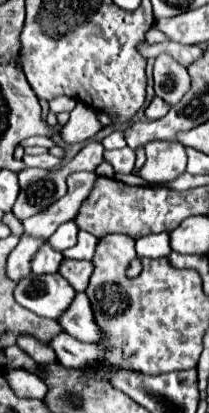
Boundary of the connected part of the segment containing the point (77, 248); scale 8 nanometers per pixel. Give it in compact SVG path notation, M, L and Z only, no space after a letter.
M79 232L79 242L65 250L65 258L79 258L79 260L91 260L95 254L95 246L97 246L97 238L93 238L89 232Z

